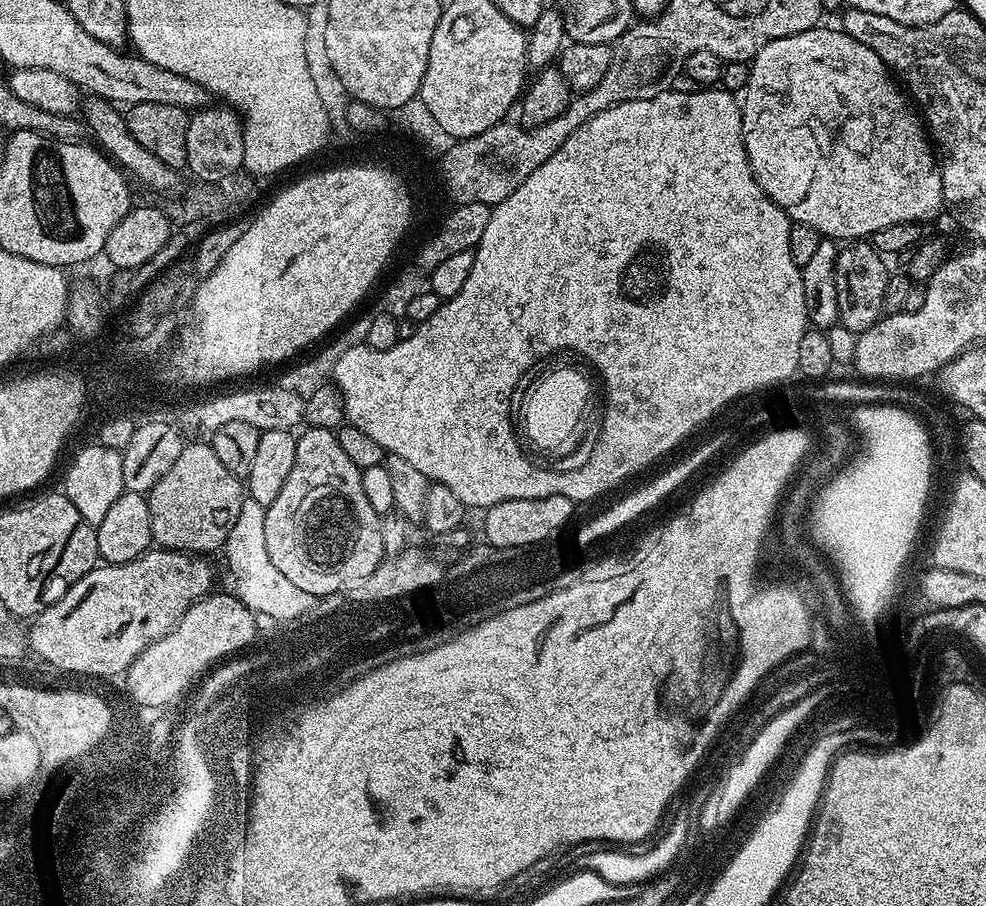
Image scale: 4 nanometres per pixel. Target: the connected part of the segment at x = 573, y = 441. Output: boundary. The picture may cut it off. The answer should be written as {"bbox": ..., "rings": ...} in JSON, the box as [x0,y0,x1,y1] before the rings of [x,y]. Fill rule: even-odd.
{"bbox":[508,348,612,473],"rings":[[[552,348],[552,352],[540,356],[540,360],[532,360],[532,364],[524,368],[524,376],[516,380],[516,388],[512,388],[512,396],[508,396],[508,416],[512,416],[512,420],[536,420],[536,424],[520,424],[520,428],[512,428],[512,436],[516,436],[516,444],[520,444],[520,452],[528,456],[528,464],[536,460],[536,468],[540,468],[540,460],[544,460],[544,468],[548,468],[548,472],[553,472],[555,467],[558,473],[562,473],[563,470],[572,473],[574,469],[580,468],[580,460],[576,460],[576,456],[580,456],[580,448],[584,448],[584,440],[592,440],[592,436],[600,436],[600,432],[605,430],[604,410],[611,399],[612,392],[608,392],[608,376],[604,376],[604,367],[596,364],[593,356],[587,356],[586,350],[580,348]],[[556,396],[560,396],[560,420],[556,420]]]}

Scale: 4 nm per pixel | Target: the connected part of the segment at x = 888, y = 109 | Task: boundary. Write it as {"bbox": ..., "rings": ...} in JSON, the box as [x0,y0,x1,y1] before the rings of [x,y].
{"bbox":[740,26,944,242],"rings":[[[817,26],[802,33],[790,34],[789,37],[775,38],[762,46],[750,61],[748,84],[742,91],[740,113],[746,154],[758,186],[762,186],[764,193],[787,214],[789,220],[810,226],[818,230],[821,237],[837,242],[856,242],[861,238],[871,237],[872,233],[882,230],[882,226],[894,226],[898,222],[920,224],[924,220],[934,219],[944,208],[944,183],[937,153],[926,135],[925,125],[917,109],[910,103],[909,97],[902,91],[890,69],[884,65],[882,58],[878,58],[871,43],[864,41],[863,44],[844,32],[824,27]]]}

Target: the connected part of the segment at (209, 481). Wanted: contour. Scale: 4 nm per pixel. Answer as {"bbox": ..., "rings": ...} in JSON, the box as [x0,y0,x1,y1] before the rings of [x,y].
{"bbox":[147,443,246,554],"rings":[[[185,443],[182,454],[158,478],[158,486],[147,492],[150,510],[152,539],[161,548],[189,554],[219,553],[224,547],[234,522],[238,522],[238,510],[246,499],[246,488],[241,477],[222,464],[214,454],[211,443]]]}

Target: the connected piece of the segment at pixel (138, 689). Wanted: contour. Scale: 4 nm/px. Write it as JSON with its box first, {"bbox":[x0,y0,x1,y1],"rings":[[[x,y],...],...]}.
{"bbox":[130,591,256,704],"rings":[[[213,591],[194,602],[168,633],[134,658],[130,666],[134,681],[132,692],[136,692],[136,700],[144,700],[144,704],[164,704],[164,700],[178,698],[180,691],[186,690],[184,679],[189,674],[196,676],[208,660],[216,660],[216,656],[231,651],[240,654],[251,640],[256,639],[253,612],[236,595]]]}

